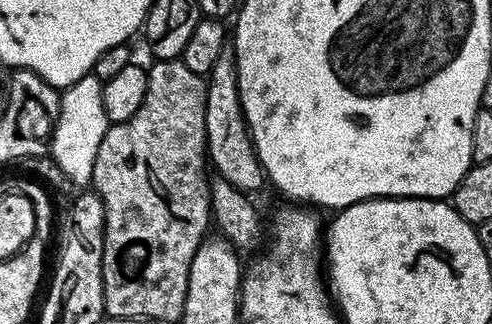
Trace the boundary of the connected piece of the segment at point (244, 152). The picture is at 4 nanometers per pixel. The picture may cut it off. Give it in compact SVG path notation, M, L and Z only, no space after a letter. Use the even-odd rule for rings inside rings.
M227 43L216 59L216 67L208 75L206 87L206 110L204 111L206 128L206 155L213 172L219 177L228 179L232 187L241 189L247 195L254 195L264 185L262 164L254 150L254 141L244 119L238 90L238 68L233 44Z

